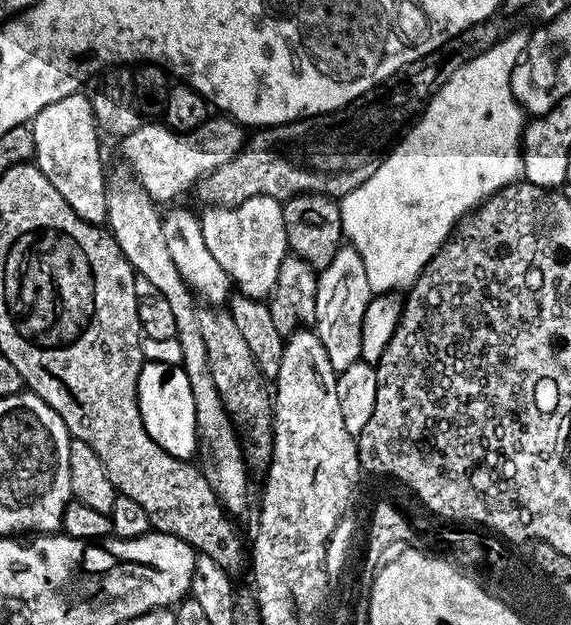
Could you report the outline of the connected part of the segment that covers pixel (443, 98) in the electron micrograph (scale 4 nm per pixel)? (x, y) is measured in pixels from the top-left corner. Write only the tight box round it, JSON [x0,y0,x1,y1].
[339,30,529,295]

